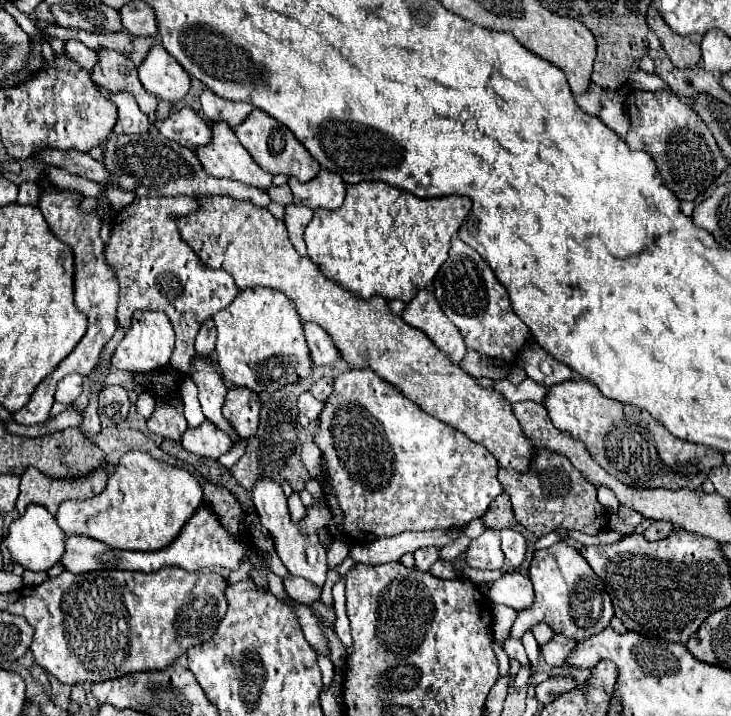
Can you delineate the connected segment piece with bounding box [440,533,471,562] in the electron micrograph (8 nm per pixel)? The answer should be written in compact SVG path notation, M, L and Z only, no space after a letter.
M460 533L456 541L448 543L446 547L442 548L440 559L455 561L467 549L470 541L464 533Z

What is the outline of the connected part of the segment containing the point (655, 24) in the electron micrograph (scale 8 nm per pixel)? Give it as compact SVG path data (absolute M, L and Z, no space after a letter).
M650 7L648 9L648 27L658 35L664 51L668 53L672 65L676 69L694 69L698 67L702 53L700 53L700 35L676 35L672 33L672 29L668 29L668 25L664 23L664 19L660 17L660 13Z

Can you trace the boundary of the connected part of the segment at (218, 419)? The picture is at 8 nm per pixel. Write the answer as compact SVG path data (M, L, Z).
M202 357L198 363L196 363L196 369L190 371L190 377L194 379L194 383L198 385L200 393L198 393L198 399L200 399L200 405L202 405L202 413L204 417L214 423L220 431L228 433L234 441L234 445L238 445L240 437L238 433L234 433L234 429L230 429L228 421L224 419L222 415L222 405L224 405L224 397L228 393L228 387L224 385L222 377L216 373L216 369L212 367L210 363L210 357Z

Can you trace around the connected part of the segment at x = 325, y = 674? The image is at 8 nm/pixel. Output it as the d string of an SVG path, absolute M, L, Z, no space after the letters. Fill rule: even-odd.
M318 657L318 665L320 665L323 685L328 687L334 673L334 665L330 663L330 657Z

